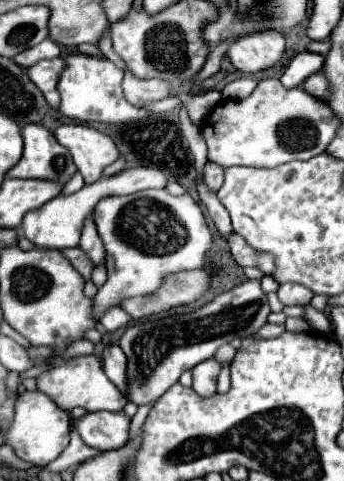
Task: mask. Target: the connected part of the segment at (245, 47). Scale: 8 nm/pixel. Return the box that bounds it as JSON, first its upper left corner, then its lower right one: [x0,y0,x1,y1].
[227,31,285,73]

